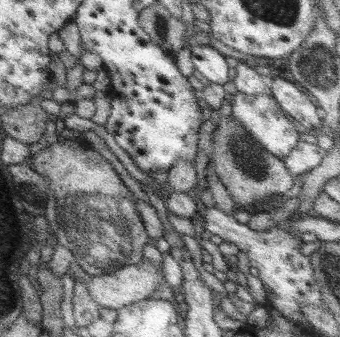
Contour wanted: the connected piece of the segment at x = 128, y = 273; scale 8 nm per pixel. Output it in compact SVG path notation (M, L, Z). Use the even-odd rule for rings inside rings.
M143 257L140 263L125 265L112 274L85 276L84 286L97 305L117 311L124 305L149 298L163 276L160 269Z

